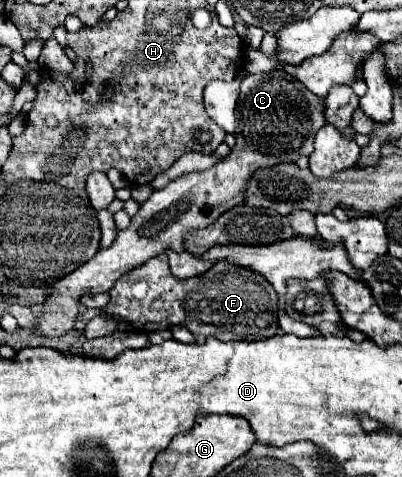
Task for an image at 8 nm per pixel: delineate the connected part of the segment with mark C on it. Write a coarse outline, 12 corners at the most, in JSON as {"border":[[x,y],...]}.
{"border":[[283,69],[247,75],[235,147],[157,189],[109,249],[59,279],[37,333],[79,297],[245,201],[249,177],[313,153],[325,105]]}

